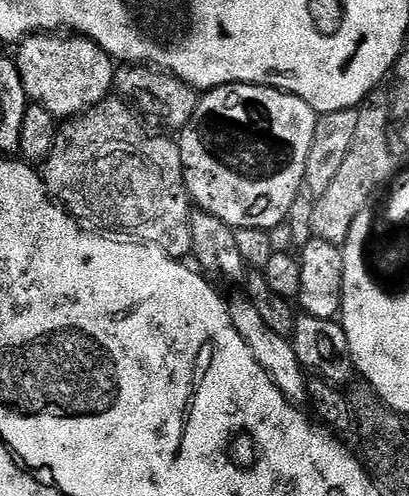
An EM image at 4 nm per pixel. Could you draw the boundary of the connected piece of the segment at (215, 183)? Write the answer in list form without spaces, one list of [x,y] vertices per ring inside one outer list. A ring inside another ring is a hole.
[[[234,82],[232,86],[219,86],[216,90],[207,90],[200,95],[195,112],[191,120],[179,132],[181,148],[181,162],[185,166],[185,186],[189,189],[190,199],[200,209],[219,216],[228,226],[237,230],[263,229],[272,232],[276,226],[286,221],[285,217],[293,210],[297,202],[297,193],[305,186],[307,160],[311,156],[311,140],[315,140],[315,128],[318,120],[317,111],[309,107],[298,94],[291,94],[284,90],[277,90],[274,86],[255,86],[247,82]]]

